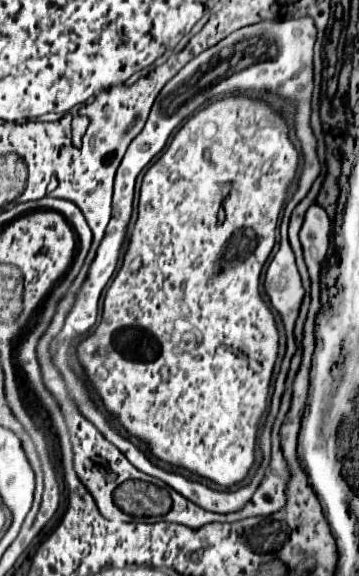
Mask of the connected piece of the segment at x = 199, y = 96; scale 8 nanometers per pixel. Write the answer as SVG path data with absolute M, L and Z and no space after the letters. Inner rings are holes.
M302 16L302 18L292 18L292 20L266 20L266 22L258 22L258 24L250 24L250 26L244 26L236 32L232 32L230 36L226 36L224 40L220 40L216 46L204 50L202 54L198 54L194 60L190 60L158 94L154 106L152 106L152 112L150 112L150 118L144 126L144 130L132 140L132 144L128 146L126 150L126 156L116 172L116 182L114 182L114 200L112 200L112 218L110 218L110 224L106 228L106 234L100 242L100 248L98 248L98 254L88 270L88 276L82 284L82 288L78 290L76 294L76 300L74 300L74 306L70 308L66 320L64 320L64 328L60 330L60 334L50 342L50 356L52 356L52 362L54 366L60 370L62 378L64 378L64 384L66 384L66 390L70 394L70 398L74 400L74 404L78 406L78 412L90 420L98 430L100 434L110 442L114 444L138 470L142 470L144 474L148 476L154 476L162 482L166 482L170 488L174 488L178 494L182 494L184 498L192 500L194 504L198 504L200 508L208 510L208 512L218 512L218 514L230 514L230 512L238 512L242 510L250 498L254 496L254 492L258 490L260 482L264 476L265 470L268 467L271 460L271 431L275 419L278 415L280 408L281 397L284 392L284 382L287 378L287 374L290 367L290 361L294 352L296 352L296 342L294 342L294 324L296 324L296 318L298 318L298 312L300 312L300 304L302 304L302 298L304 298L304 286L302 286L302 278L298 274L298 268L296 268L296 262L294 262L294 252L290 248L290 242L288 238L288 226L290 218L295 207L305 198L314 180L318 178L318 174L321 171L321 164L317 156L317 141L314 137L313 131L310 127L310 116L311 116L311 100L314 89L314 70L313 70L313 55L314 55L314 44L316 42L317 30L314 26L314 20L310 16ZM236 92L257 92L259 94L274 93L287 102L297 102L295 107L295 118L294 126L297 126L296 136L301 143L301 153L303 154L304 164L298 180L298 188L292 197L288 200L283 210L283 216L279 226L280 231L280 250L276 252L272 264L268 266L268 272L266 272L266 294L270 296L270 302L272 306L280 312L282 316L282 322L284 322L284 328L286 332L286 352L281 363L280 371L275 381L275 390L270 400L270 411L266 416L266 420L263 426L260 428L258 445L263 454L263 460L257 469L254 480L244 486L244 488L238 488L238 490L224 490L224 492L218 492L218 490L212 490L204 484L198 484L198 482L192 482L180 474L172 474L172 472L166 472L158 466L154 466L144 452L140 452L130 440L122 438L120 434L116 434L106 418L96 410L96 406L92 404L88 392L86 392L86 386L76 378L76 374L70 370L68 366L68 360L66 360L66 352L68 352L68 346L72 342L74 336L78 334L84 334L86 330L90 330L96 322L96 316L98 316L98 300L100 300L100 294L104 290L104 286L108 284L108 280L112 278L114 274L114 268L116 268L116 260L118 260L118 252L120 252L120 246L124 242L124 234L126 234L126 226L128 226L128 220L130 220L130 214L132 214L132 198L134 198L134 182L136 182L136 176L142 172L142 168L166 146L166 140L168 136L174 132L174 128L186 120L196 108L200 108L206 100L210 100L212 96L216 94L236 94Z

